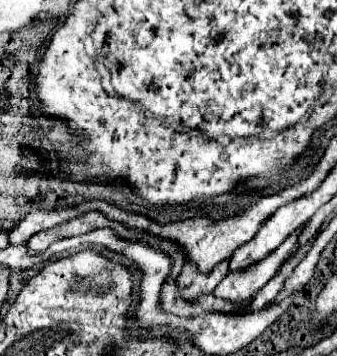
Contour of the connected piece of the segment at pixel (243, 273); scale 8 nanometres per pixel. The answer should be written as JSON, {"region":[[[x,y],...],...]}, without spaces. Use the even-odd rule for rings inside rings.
{"region":[[[298,234],[294,238],[286,238],[270,258],[262,258],[262,262],[256,262],[256,266],[250,266],[250,270],[238,270],[238,272],[228,272],[226,278],[216,286],[214,294],[220,298],[226,298],[230,302],[240,302],[248,304],[248,300],[278,272],[282,262],[286,260],[286,254],[294,250],[298,242]]]}

